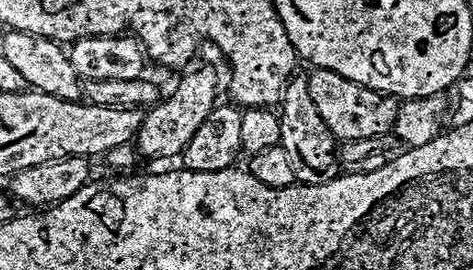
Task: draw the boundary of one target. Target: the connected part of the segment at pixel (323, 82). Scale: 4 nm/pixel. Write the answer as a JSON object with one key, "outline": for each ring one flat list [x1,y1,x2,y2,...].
{"outline":[[313,67,311,71,307,73,310,98,314,98,314,106,318,106,322,122,326,122,337,141,378,138,393,131,402,111,401,101,397,97,362,86,350,78,342,78,342,74,334,70]]}

